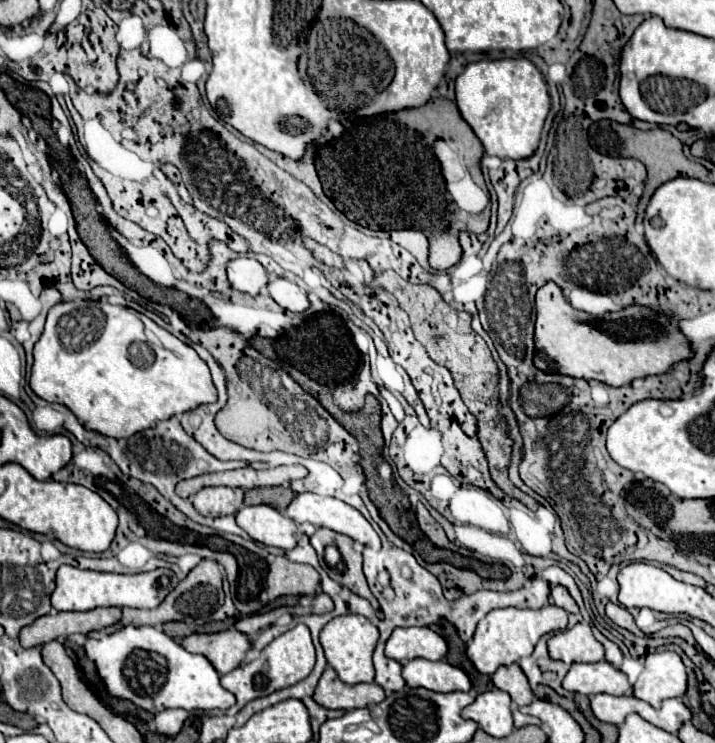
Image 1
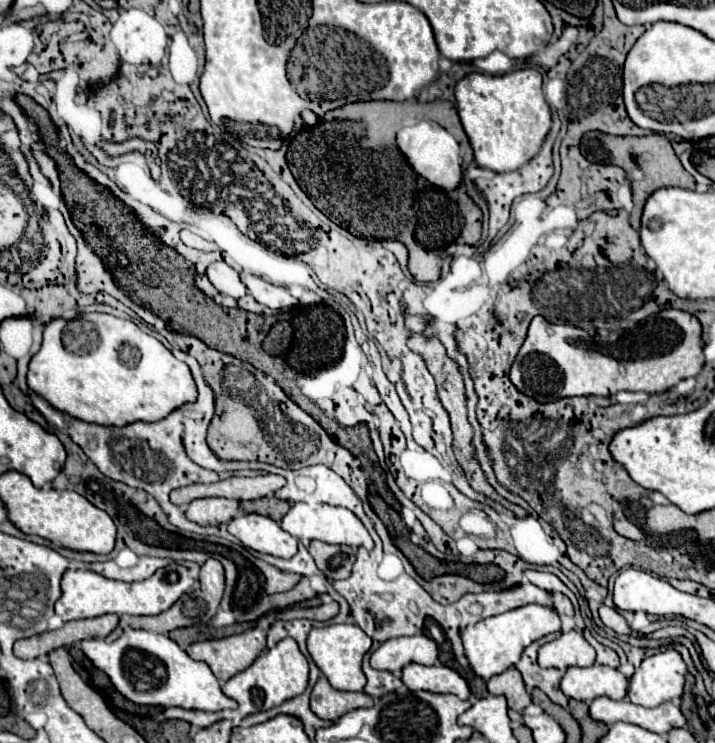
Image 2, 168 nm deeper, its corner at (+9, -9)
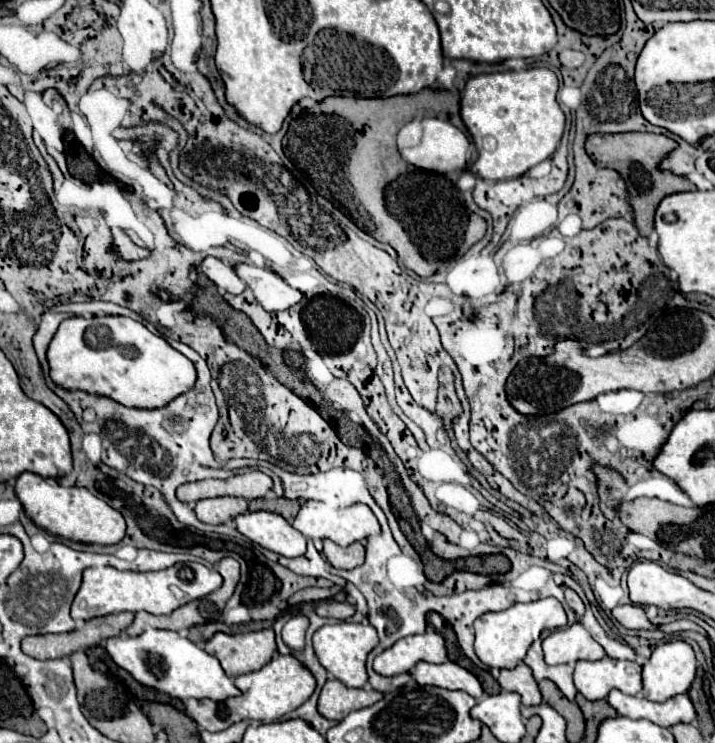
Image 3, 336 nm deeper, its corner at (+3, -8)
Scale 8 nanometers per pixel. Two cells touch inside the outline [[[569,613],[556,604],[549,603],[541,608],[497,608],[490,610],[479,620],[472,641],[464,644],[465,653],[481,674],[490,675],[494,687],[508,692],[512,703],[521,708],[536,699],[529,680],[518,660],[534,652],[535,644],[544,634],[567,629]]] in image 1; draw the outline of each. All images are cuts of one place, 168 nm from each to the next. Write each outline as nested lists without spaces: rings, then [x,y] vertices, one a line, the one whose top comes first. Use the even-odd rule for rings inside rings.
[[[556,604],[541,608],[497,608],[479,620],[472,641],[464,644],[465,653],[481,674],[492,675],[499,667],[518,663],[534,652],[535,644],[544,634],[567,629],[569,613]]]
[[[519,663],[504,665],[498,668],[490,678],[494,687],[508,692],[512,703],[521,708],[523,705],[529,705],[536,699],[534,691],[529,686],[529,680]]]

